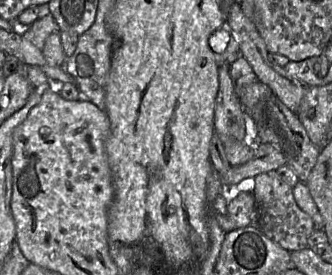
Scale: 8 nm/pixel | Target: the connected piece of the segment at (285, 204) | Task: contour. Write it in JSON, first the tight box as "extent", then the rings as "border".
{"extent":[252,170,315,252],"border":[[[276,170],[257,175],[252,194],[257,213],[256,224],[264,235],[289,252],[308,247],[308,238],[315,228],[314,221],[298,206],[292,187],[280,178]]]}

